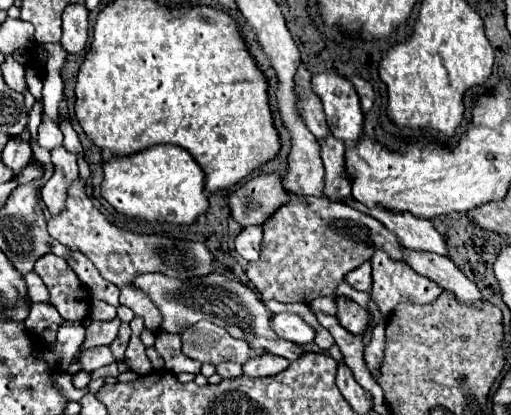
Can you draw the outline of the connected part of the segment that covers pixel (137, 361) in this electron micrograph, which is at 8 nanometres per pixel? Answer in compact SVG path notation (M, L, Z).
M134 317L130 327L132 327L132 337L130 337L128 349L124 353L124 363L130 367L130 371L134 371L138 375L146 375L148 371L152 371L152 365L150 365L150 359L146 357L146 347L140 341L140 333L144 329L144 319Z

